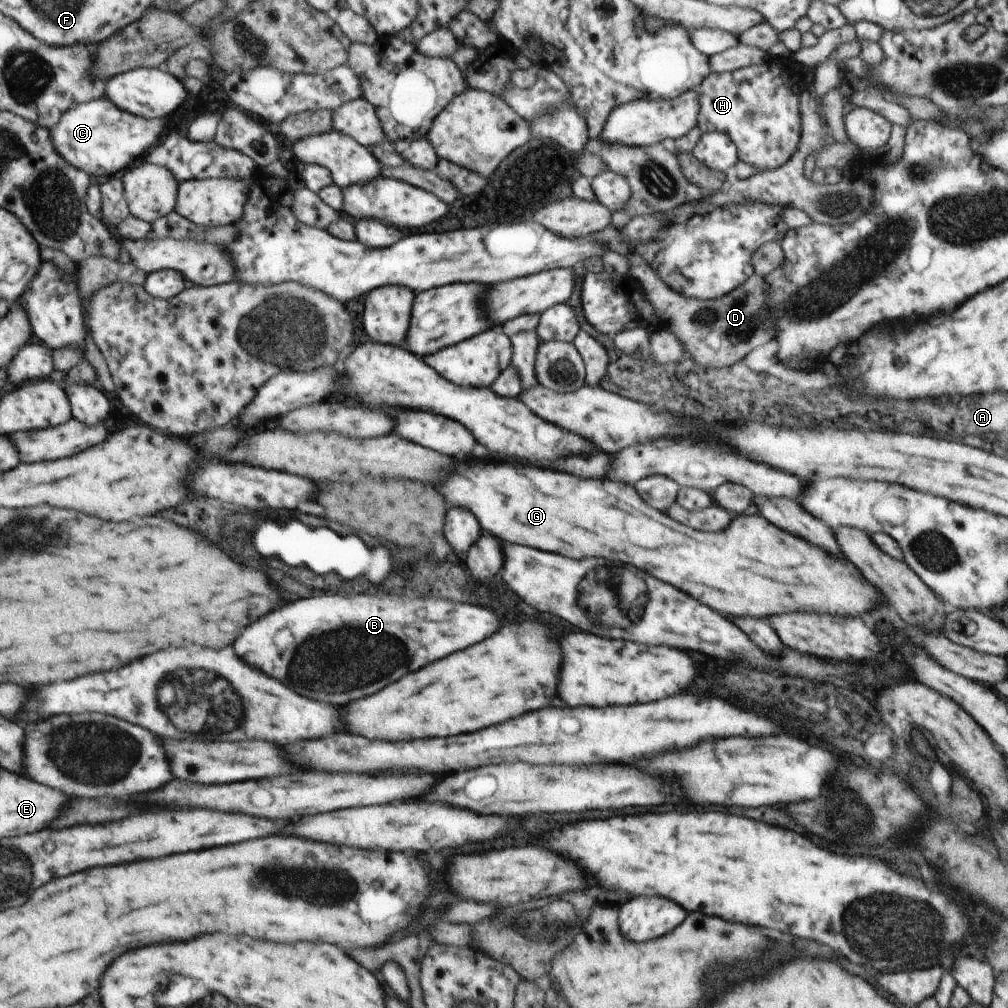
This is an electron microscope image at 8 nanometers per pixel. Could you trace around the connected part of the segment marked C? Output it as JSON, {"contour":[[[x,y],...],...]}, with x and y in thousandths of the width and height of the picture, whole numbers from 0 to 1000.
{"contour":[[[95,98],[69,106],[60,121],[50,128],[53,142],[60,155],[70,164],[91,175],[111,175],[145,153],[161,136],[165,121],[146,118],[117,107],[109,98]]]}

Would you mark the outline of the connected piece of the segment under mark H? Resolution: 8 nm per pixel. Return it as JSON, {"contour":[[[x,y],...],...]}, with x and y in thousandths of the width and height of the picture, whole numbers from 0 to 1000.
{"contour":[[[767,57],[755,64],[704,72],[690,87],[694,103],[692,127],[696,133],[706,130],[720,132],[731,145],[733,159],[748,165],[752,172],[774,167],[783,161],[793,146],[793,93],[802,85],[797,79],[802,67],[788,57]]]}

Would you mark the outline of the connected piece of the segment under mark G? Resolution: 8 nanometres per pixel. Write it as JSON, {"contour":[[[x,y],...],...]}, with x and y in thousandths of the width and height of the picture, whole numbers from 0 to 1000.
{"contour":[[[454,460],[454,464],[446,470],[446,476],[437,484],[437,490],[448,498],[450,502],[460,502],[464,506],[470,508],[470,512],[474,514],[476,522],[486,528],[486,530],[492,530],[496,536],[500,538],[512,538],[512,540],[520,540],[520,542],[528,542],[528,544],[536,544],[536,546],[542,546],[542,548],[550,548],[550,550],[558,550],[558,552],[565,552],[565,554],[585,554],[585,552],[597,552],[597,554],[603,554],[603,556],[613,556],[613,558],[619,558],[619,560],[629,560],[631,563],[647,569],[649,573],[657,575],[657,577],[663,577],[671,583],[675,583],[677,587],[688,591],[690,595],[702,599],[704,603],[708,603],[710,607],[714,607],[716,611],[750,611],[750,613],[758,613],[758,611],[764,611],[764,609],[776,609],[776,607],[813,607],[813,609],[825,609],[825,611],[847,611],[847,613],[859,613],[867,603],[871,603],[873,599],[877,599],[877,591],[873,589],[873,585],[869,585],[861,575],[857,575],[857,571],[851,567],[851,563],[841,558],[841,556],[835,556],[831,552],[825,552],[821,548],[817,548],[815,544],[810,544],[808,540],[800,538],[800,536],[794,536],[792,532],[784,530],[784,528],[778,528],[774,526],[772,522],[764,520],[760,514],[756,512],[732,512],[726,516],[726,520],[718,526],[718,528],[692,528],[692,526],[687,526],[683,522],[677,522],[673,518],[669,518],[667,514],[663,514],[661,510],[653,508],[651,504],[645,504],[637,494],[635,490],[619,480],[619,478],[607,478],[607,476],[577,476],[577,474],[571,474],[571,472],[563,472],[560,468],[548,468],[548,466],[536,466],[536,464],[530,464],[530,462],[506,462],[506,460]]]}

